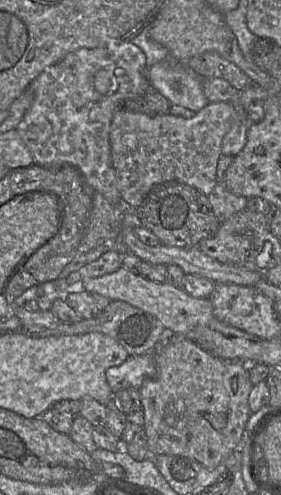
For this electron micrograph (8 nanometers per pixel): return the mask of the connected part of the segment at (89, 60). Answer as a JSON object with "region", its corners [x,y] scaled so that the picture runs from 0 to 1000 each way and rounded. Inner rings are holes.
{"region":[[[466,83],[356,97],[285,97],[167,135],[107,172],[117,172],[125,200],[57,263],[114,311],[121,327],[157,337],[256,335],[285,347],[302,370],[335,388],[367,394],[395,412],[423,412],[431,394],[416,380],[416,358],[395,325],[391,255],[431,210],[459,198],[505,190],[534,172],[512,105]],[[356,141],[377,141],[399,160],[399,170],[413,174],[402,190],[367,192],[342,184],[335,156]]]}

